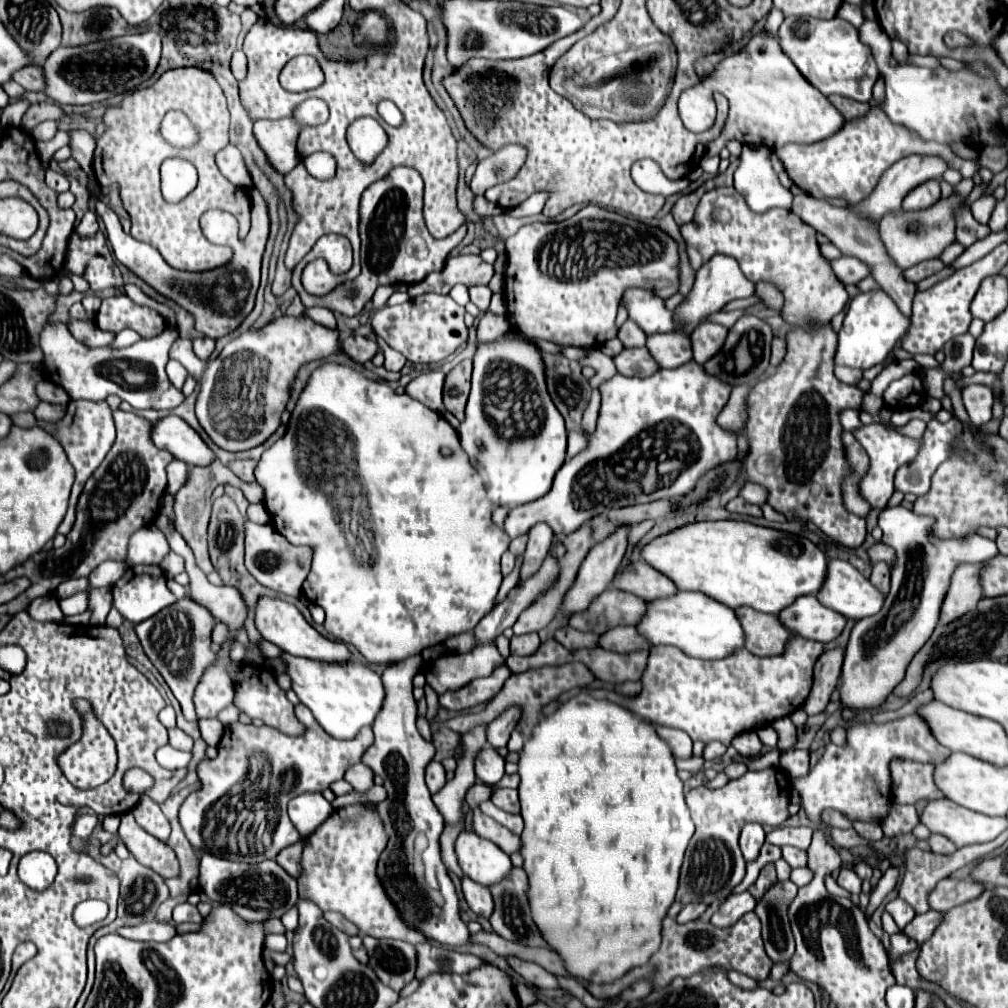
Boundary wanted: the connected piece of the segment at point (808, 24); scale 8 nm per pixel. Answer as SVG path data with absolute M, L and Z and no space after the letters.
M811 17L785 19L779 27L779 45L803 77L823 95L843 95L855 101L871 99L871 89L879 79L879 69L871 49L859 39L859 31L849 21L841 17L829 21Z

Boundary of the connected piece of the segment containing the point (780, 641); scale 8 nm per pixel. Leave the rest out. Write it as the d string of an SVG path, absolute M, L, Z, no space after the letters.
M741 607L735 611L737 619L743 623L745 635L747 635L747 651L751 651L757 657L769 657L769 655L781 655L789 643L791 637L795 637L793 631L783 627L775 615L759 613L751 607Z

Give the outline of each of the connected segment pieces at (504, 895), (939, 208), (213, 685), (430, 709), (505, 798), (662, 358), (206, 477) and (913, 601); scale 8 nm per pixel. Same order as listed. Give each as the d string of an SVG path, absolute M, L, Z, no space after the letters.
M515 867L511 871L511 879L505 879L499 887L491 887L493 901L495 901L495 911L493 911L489 921L491 921L491 925L495 929L495 933L501 935L507 941L513 941L513 943L519 943L519 945L527 945L527 947L545 947L545 949L553 951L553 947L545 941L545 937L541 935L539 927L531 919L531 907L529 907L527 891L529 891L529 879L527 879L523 869Z
M951 195L949 199L941 199L939 203L935 203L931 211L923 211L923 213L899 211L899 215L891 215L891 219L883 219L883 223L879 223L879 237L893 263L899 269L909 269L919 261L939 257L939 253L955 241L955 223L951 215L953 209L961 203L965 203L965 199Z
M227 643L223 651L219 651L221 663L205 671L199 687L195 689L195 709L199 719L215 719L221 709L233 703L233 683L225 671L225 663L229 661Z
M425 685L424 691L427 702L427 713L425 717L427 717L427 721L431 723L431 721L435 719L435 715L437 715L437 711L439 711L439 707L441 707L441 705L439 705L437 693L435 693L429 685Z
M493 789L491 801L507 813L519 813L519 799L515 789Z
M649 335L647 349L659 367L679 367L693 357L689 337L683 339L683 335Z
M215 461L211 467L191 467L191 481L187 481L187 485L179 489L179 493L175 495L175 505L173 505L175 529L183 535L183 539L193 549L197 567L203 573L215 571L207 553L207 525L209 525L209 515L211 515L211 493L217 485L227 485L227 483L233 483L233 485L237 483L237 487L243 485L243 481L235 477L225 465L221 465L221 461Z
M903 505L885 507L879 515L879 527L883 529L881 541L895 549L897 559L891 569L891 591L885 597L883 609L871 619L857 621L851 631L843 663L843 707L879 707L895 689L895 685L901 683L907 663L937 627L939 611L955 569L961 563L981 563L999 553L995 541L975 533L961 539L939 539L933 535L931 541L933 525L933 517L915 515Z

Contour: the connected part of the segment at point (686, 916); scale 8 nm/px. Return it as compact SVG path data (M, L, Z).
M697 903L697 905L685 905L681 909L681 913L677 915L677 921L679 923L687 923L687 921L693 921L693 919L699 919L699 915L705 913L705 905L703 903Z

